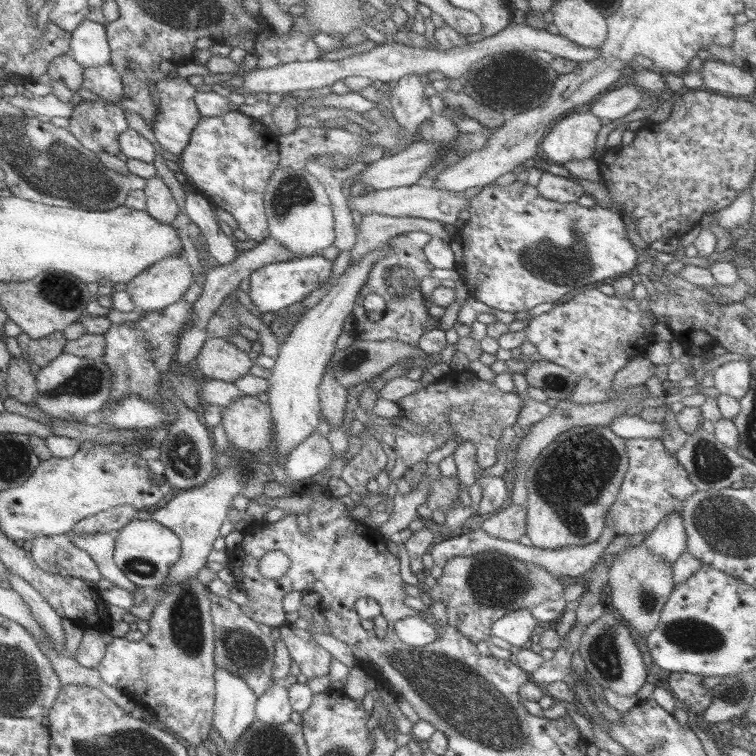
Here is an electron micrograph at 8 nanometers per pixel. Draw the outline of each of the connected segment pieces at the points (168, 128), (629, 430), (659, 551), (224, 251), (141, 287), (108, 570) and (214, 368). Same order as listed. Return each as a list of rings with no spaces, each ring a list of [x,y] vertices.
[[[181,77],[174,79],[167,78],[155,85],[156,94],[158,94],[156,122],[153,124],[156,142],[160,144],[162,149],[179,156],[188,147],[192,130],[196,128],[198,122],[203,117],[198,112],[194,100],[195,94],[197,93],[196,87]]]
[[[638,415],[617,416],[608,427],[624,440],[662,439],[665,434],[662,422],[648,422]]]
[[[676,513],[668,515],[643,541],[656,557],[663,558],[669,566],[687,550],[687,535],[680,516],[676,516]]]
[[[186,192],[185,210],[191,222],[201,230],[207,242],[209,254],[216,260],[215,266],[232,264],[239,255],[230,239],[230,233],[220,223],[212,204],[198,192]]]
[[[173,254],[127,282],[126,292],[136,310],[156,312],[183,298],[193,283],[193,273],[182,254]]]
[[[100,532],[100,534],[88,534],[88,536],[76,536],[72,541],[78,549],[85,551],[99,568],[101,575],[113,582],[116,587],[129,590],[134,594],[138,588],[114,563],[114,541],[117,532]]]
[[[208,337],[195,358],[194,366],[202,378],[237,381],[250,372],[254,355],[218,337]]]

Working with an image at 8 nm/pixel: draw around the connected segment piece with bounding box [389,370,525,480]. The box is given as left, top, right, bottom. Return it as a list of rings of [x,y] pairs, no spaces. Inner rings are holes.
[[[452,370],[441,380],[430,383],[414,394],[403,396],[398,402],[400,414],[409,421],[426,428],[426,433],[412,434],[399,425],[392,429],[395,433],[396,465],[389,472],[390,480],[402,479],[414,464],[424,461],[428,454],[442,447],[448,440],[457,438],[460,444],[473,442],[477,450],[475,467],[485,469],[494,467],[497,462],[496,444],[506,428],[516,428],[517,416],[525,402],[516,393],[500,391],[493,383],[479,379],[472,371]]]

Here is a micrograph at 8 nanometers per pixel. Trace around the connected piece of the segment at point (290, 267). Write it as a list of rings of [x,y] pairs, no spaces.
[[[322,254],[311,257],[296,257],[287,261],[267,264],[254,271],[244,287],[252,302],[264,314],[266,312],[276,313],[278,310],[288,308],[304,300],[309,292],[326,285],[330,275],[332,275],[332,270],[330,270],[332,266],[333,262],[323,257]]]

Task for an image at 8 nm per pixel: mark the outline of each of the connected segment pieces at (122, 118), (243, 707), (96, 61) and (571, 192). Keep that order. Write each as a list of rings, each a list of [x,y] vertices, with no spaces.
[[[82,100],[73,107],[68,120],[68,132],[94,154],[105,150],[117,155],[120,151],[118,138],[129,129],[124,109],[110,101]]]
[[[217,666],[214,673],[215,703],[212,728],[224,738],[226,746],[235,742],[255,721],[254,691],[235,674]]]
[[[85,19],[70,36],[67,54],[83,69],[109,63],[109,46],[104,25]]]
[[[544,169],[536,188],[544,198],[559,203],[576,202],[586,193],[576,181],[561,175],[554,175]]]

